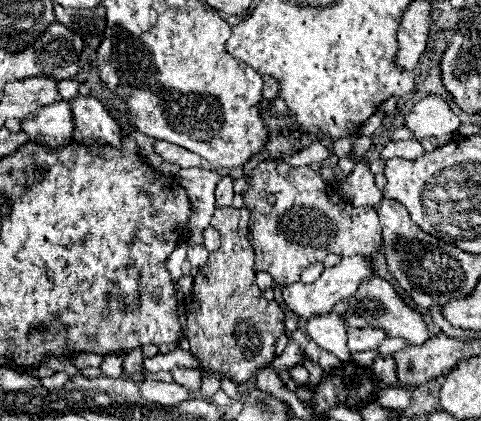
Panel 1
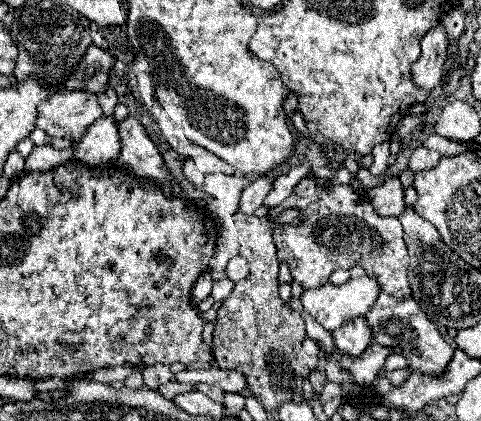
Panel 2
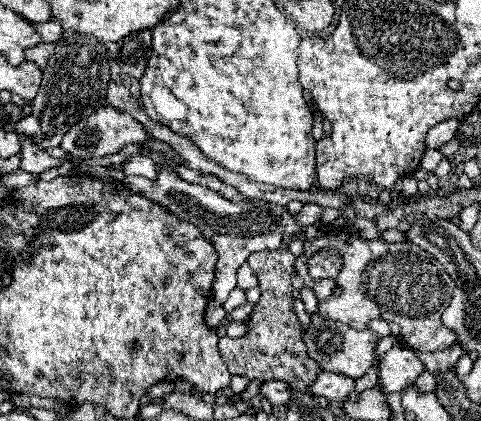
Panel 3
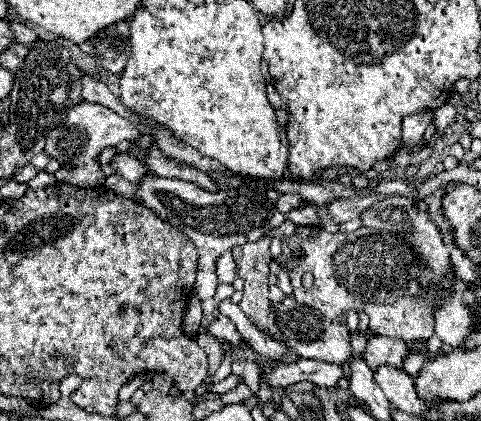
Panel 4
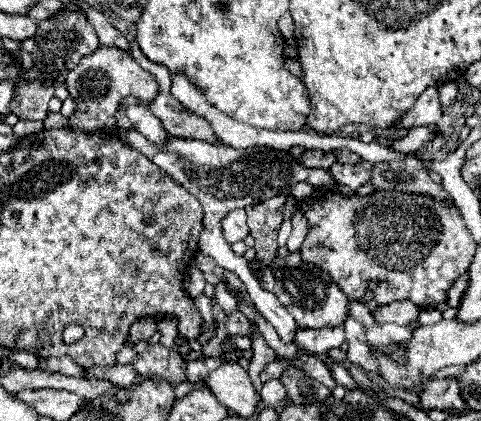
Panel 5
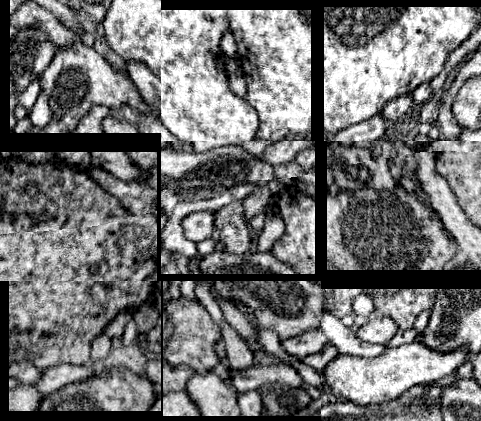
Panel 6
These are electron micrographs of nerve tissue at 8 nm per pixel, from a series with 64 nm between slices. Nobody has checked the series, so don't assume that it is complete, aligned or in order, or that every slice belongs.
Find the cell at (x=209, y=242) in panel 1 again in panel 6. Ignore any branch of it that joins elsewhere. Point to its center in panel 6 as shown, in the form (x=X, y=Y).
(x=199, y=225)

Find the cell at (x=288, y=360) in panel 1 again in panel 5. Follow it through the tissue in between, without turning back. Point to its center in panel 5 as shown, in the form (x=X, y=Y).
(x=318, y=342)

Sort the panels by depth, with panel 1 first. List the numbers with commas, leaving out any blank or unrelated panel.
1, 2, 3, 4, 5, 6

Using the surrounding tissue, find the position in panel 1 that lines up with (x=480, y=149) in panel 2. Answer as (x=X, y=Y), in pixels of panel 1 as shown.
(x=460, y=138)

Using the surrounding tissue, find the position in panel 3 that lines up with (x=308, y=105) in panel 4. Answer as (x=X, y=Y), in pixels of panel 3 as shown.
(x=342, y=116)

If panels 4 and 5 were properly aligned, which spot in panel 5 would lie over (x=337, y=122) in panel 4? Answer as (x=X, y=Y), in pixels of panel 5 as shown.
(x=357, y=84)

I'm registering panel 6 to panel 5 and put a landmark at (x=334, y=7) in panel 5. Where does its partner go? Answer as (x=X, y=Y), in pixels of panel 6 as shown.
(x=284, y=32)

